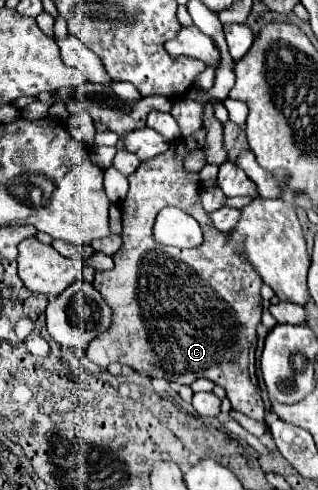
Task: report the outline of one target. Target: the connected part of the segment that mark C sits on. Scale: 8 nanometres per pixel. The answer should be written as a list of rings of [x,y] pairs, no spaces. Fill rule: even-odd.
[[[171,141],[169,143],[169,149],[167,153],[161,153],[159,157],[153,157],[151,161],[145,161],[137,167],[135,173],[129,175],[129,193],[125,197],[125,201],[121,203],[121,215],[123,215],[123,233],[121,233],[121,239],[123,239],[123,245],[119,247],[119,251],[113,255],[113,261],[115,261],[115,267],[111,271],[99,271],[95,273],[95,281],[93,281],[93,287],[103,295],[105,303],[111,307],[111,313],[113,313],[113,319],[111,319],[111,325],[107,331],[103,331],[101,335],[97,335],[89,347],[87,347],[87,357],[99,365],[99,367],[107,367],[109,363],[117,361],[121,365],[129,365],[133,367],[135,371],[143,371],[147,377],[161,377],[161,379],[167,379],[167,381],[173,381],[173,383],[179,383],[179,385],[191,385],[195,379],[199,377],[205,377],[205,379],[211,379],[215,385],[223,387],[227,391],[227,399],[231,401],[231,407],[259,423],[265,423],[263,415],[265,415],[265,409],[263,409],[263,401],[261,401],[261,391],[259,391],[259,385],[257,385],[257,379],[255,379],[255,349],[257,349],[257,325],[261,321],[261,295],[259,295],[259,289],[263,285],[263,281],[257,277],[257,273],[251,269],[251,265],[247,265],[247,261],[243,261],[243,257],[239,257],[239,253],[231,253],[231,249],[223,249],[223,241],[227,241],[227,235],[217,231],[207,213],[203,211],[201,207],[201,201],[199,201],[199,175],[197,173],[185,173],[183,171],[183,159],[185,155],[189,153],[189,149],[185,147],[185,141]],[[163,207],[177,207],[189,215],[193,215],[199,225],[201,225],[201,231],[205,235],[205,241],[201,247],[197,249],[171,249],[171,247],[161,247],[153,241],[153,223],[155,223],[155,217],[157,213],[163,209]]]

